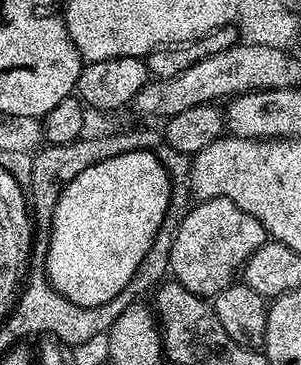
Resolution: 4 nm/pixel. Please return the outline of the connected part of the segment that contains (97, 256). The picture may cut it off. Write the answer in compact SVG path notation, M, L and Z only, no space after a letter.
M124 151L86 168L61 190L54 206L49 234L49 253L44 271L48 280L68 300L78 306L102 306L110 302L134 277L158 234L170 202L172 180L161 157L155 151Z

